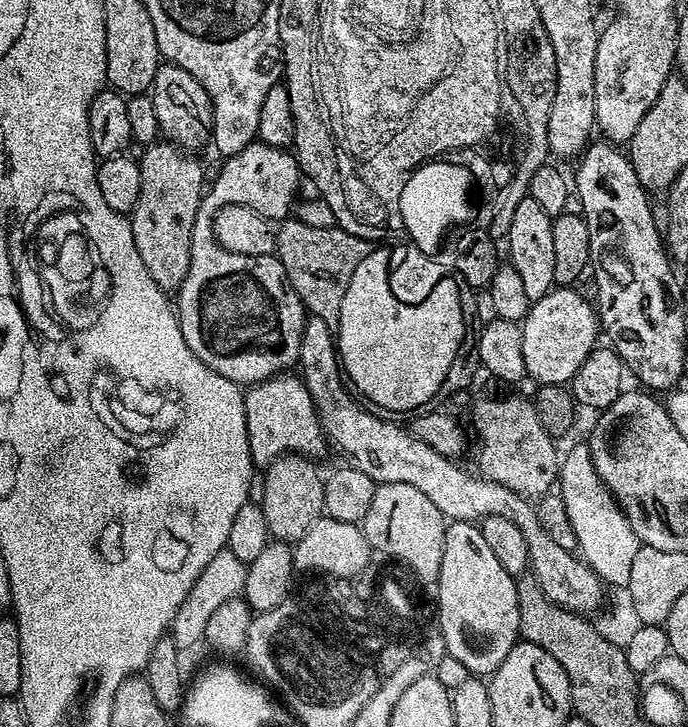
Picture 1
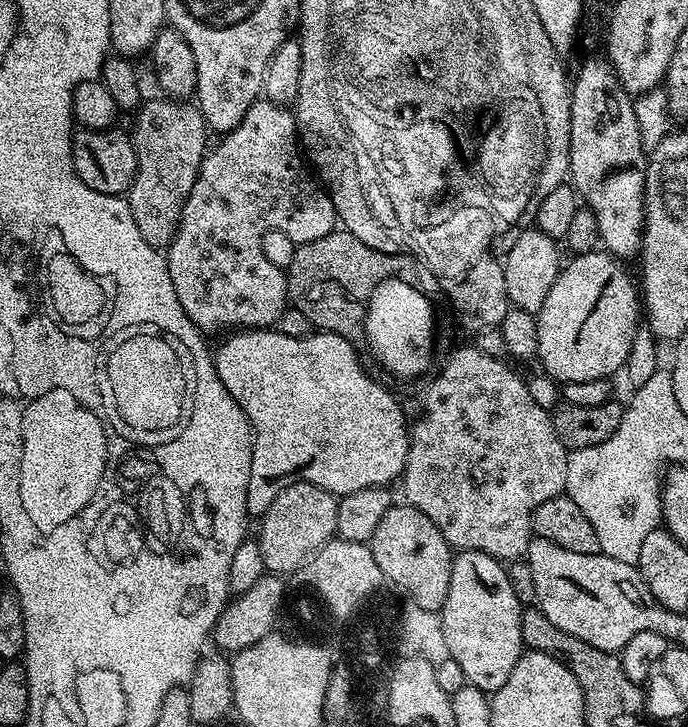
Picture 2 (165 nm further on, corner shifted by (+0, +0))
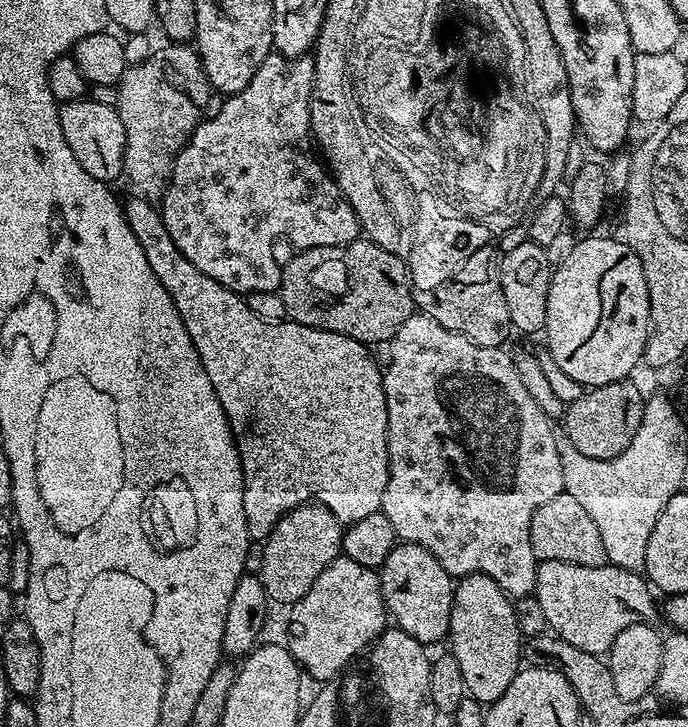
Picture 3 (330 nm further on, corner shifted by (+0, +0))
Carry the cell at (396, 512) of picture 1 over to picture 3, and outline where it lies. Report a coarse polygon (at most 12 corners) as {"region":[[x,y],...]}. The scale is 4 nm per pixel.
{"region":[[397,543],[378,570],[395,627],[425,646],[448,636],[454,577]]}

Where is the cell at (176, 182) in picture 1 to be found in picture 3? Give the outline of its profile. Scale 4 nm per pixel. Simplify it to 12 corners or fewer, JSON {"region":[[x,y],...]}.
{"region":[[168,42],[129,63],[114,107],[123,175],[159,201],[200,125],[200,54]]}

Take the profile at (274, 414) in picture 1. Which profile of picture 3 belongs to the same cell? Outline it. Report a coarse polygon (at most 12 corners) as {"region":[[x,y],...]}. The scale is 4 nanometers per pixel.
{"region":[[122,207],[222,402],[263,542],[315,502],[380,511],[384,373]]}

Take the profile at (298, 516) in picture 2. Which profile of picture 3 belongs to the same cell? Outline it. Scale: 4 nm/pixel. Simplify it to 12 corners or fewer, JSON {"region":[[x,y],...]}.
{"region":[[315,502],[263,541],[258,575],[291,606],[341,555],[344,528]]}

